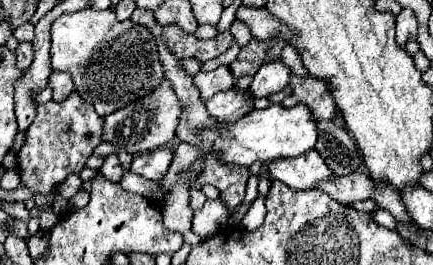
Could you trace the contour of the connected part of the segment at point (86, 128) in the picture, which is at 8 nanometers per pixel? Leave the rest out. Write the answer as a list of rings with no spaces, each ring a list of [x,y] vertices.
[[[71,92],[63,102],[49,100],[39,104],[35,124],[27,130],[25,144],[17,152],[23,186],[37,194],[49,194],[69,172],[81,172],[85,168],[85,160],[93,154],[93,148],[101,142],[101,130],[103,118],[77,92]]]

